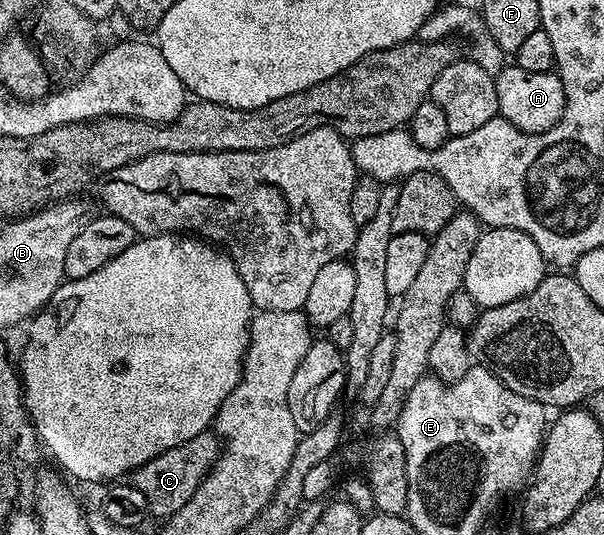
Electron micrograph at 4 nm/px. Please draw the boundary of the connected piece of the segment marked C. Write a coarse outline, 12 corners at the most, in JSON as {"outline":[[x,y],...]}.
{"outline":[[206,430],[135,469],[149,516],[187,506],[217,461]]}

